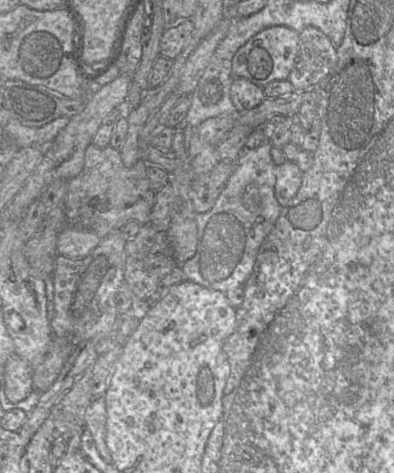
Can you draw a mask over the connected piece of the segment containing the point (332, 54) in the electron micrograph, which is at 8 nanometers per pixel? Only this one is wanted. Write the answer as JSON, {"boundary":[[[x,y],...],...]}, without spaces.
{"boundary":[[[309,26],[300,31],[299,53],[288,76],[295,91],[313,90],[337,61],[336,47],[320,29]]]}

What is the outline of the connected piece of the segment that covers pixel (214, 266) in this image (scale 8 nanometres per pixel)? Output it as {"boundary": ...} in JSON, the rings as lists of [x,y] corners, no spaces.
{"boundary":[[[266,141],[257,148],[244,148],[234,161],[234,171],[220,192],[214,206],[209,211],[196,215],[196,252],[184,263],[178,264],[184,272],[186,280],[225,293],[228,290],[243,287],[252,274],[258,251],[283,208],[275,196],[276,164],[271,157],[272,147],[272,144]]]}

